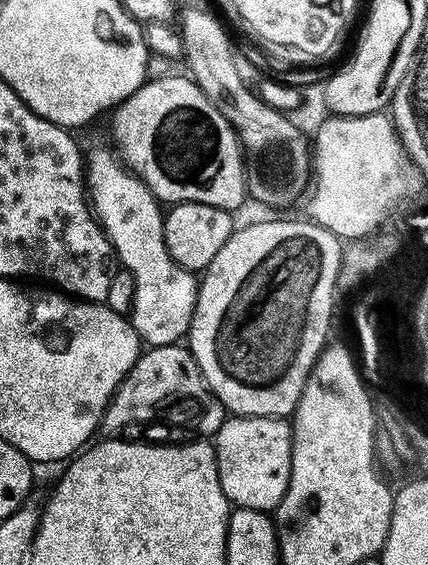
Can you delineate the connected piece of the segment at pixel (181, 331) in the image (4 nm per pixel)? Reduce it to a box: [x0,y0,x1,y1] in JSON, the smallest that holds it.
[86,147,200,348]

